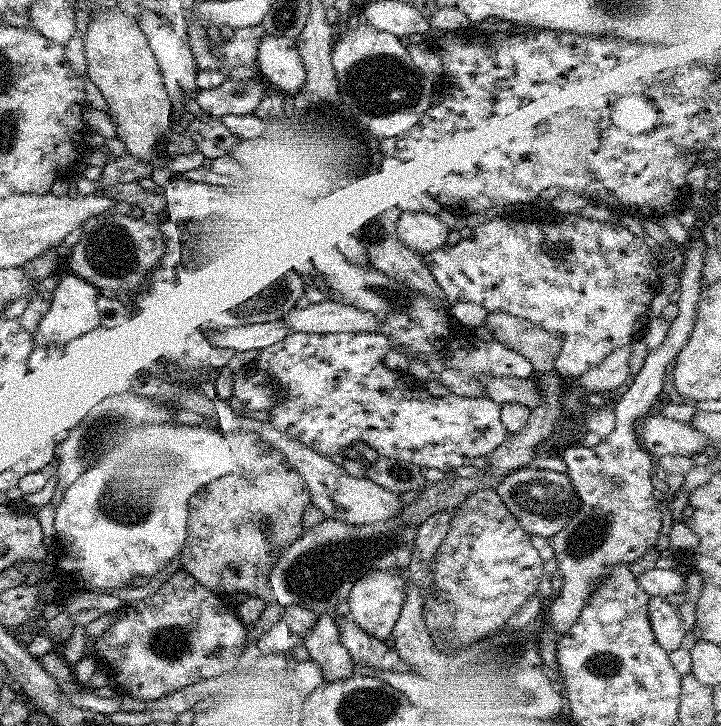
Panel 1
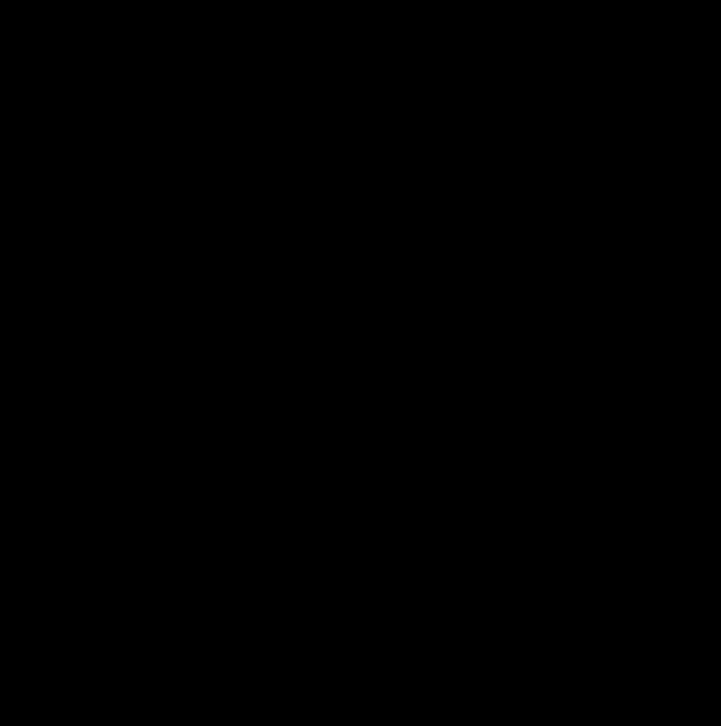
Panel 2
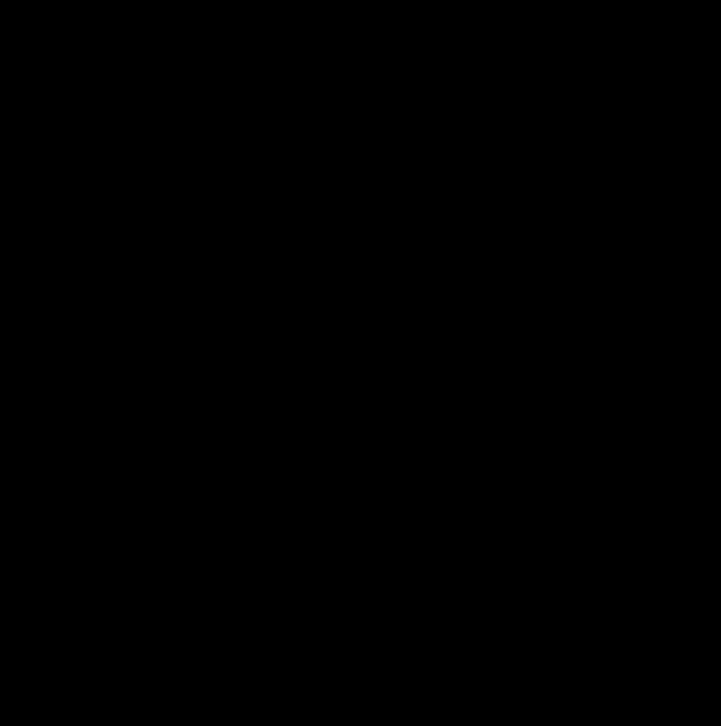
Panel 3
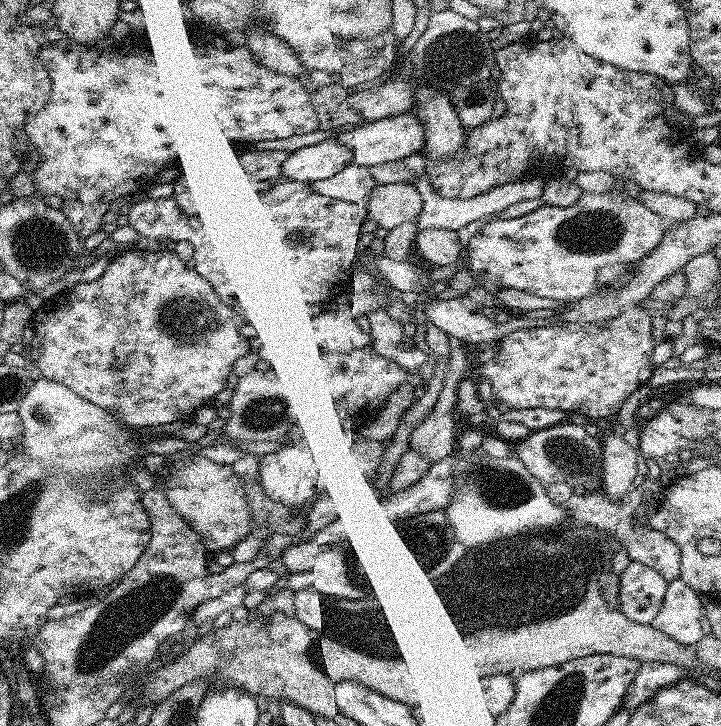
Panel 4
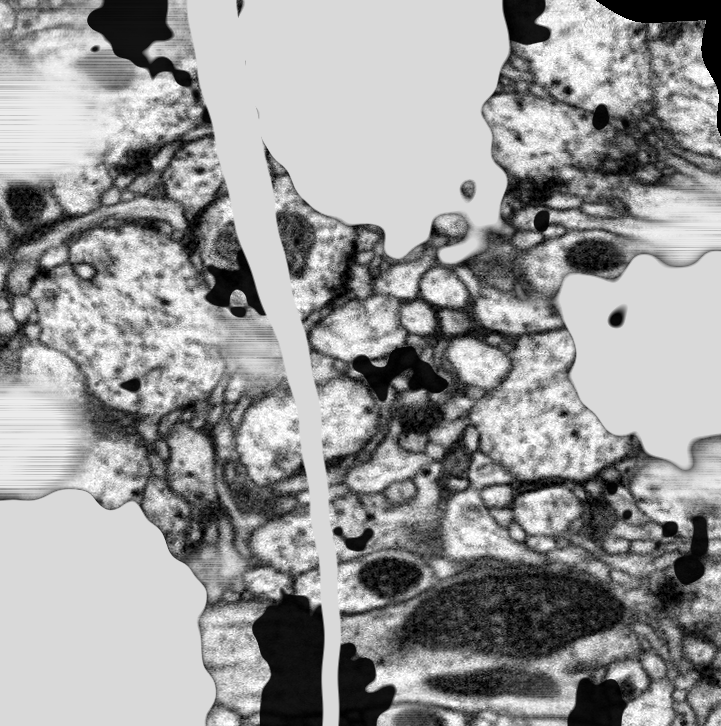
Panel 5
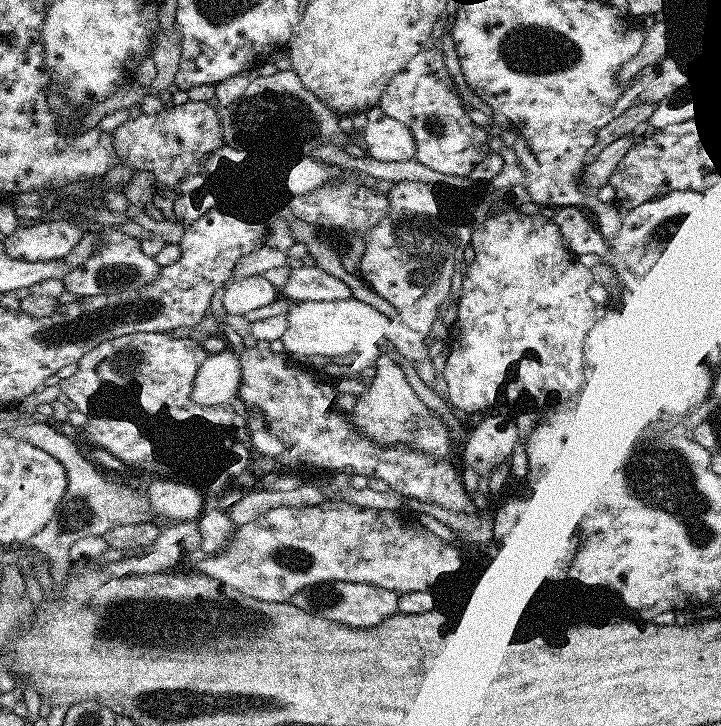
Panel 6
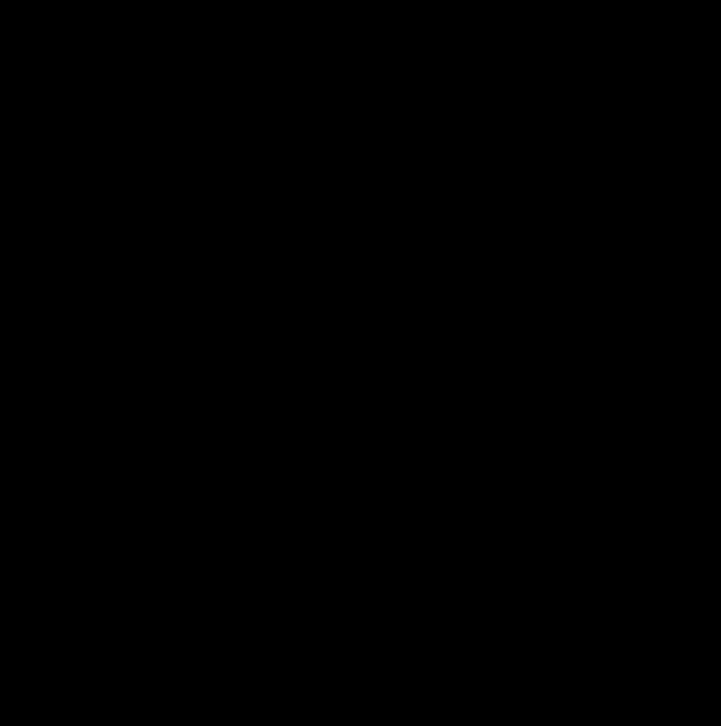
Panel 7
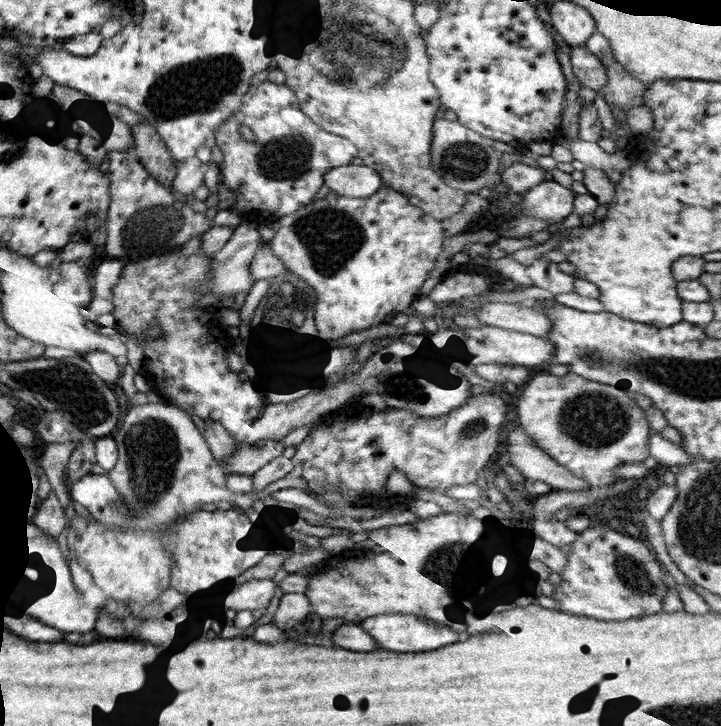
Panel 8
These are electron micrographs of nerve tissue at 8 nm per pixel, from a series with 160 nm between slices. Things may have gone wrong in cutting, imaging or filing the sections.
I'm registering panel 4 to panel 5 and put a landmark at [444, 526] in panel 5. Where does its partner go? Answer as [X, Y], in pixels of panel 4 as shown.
[471, 477]

